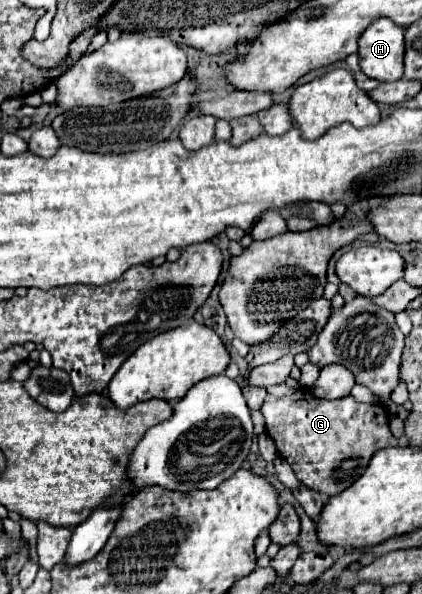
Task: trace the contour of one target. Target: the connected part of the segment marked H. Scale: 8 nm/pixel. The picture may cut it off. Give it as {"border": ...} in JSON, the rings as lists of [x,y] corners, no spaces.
{"border":[[[378,19],[358,43],[360,67],[370,79],[390,83],[404,75],[404,27],[390,19]]]}

